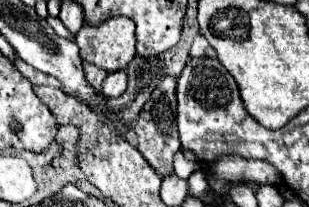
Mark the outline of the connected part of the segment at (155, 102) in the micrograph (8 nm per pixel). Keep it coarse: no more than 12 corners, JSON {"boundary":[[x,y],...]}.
{"boundary":[[164,78],[134,126],[138,150],[172,176],[180,150],[176,80]]}

